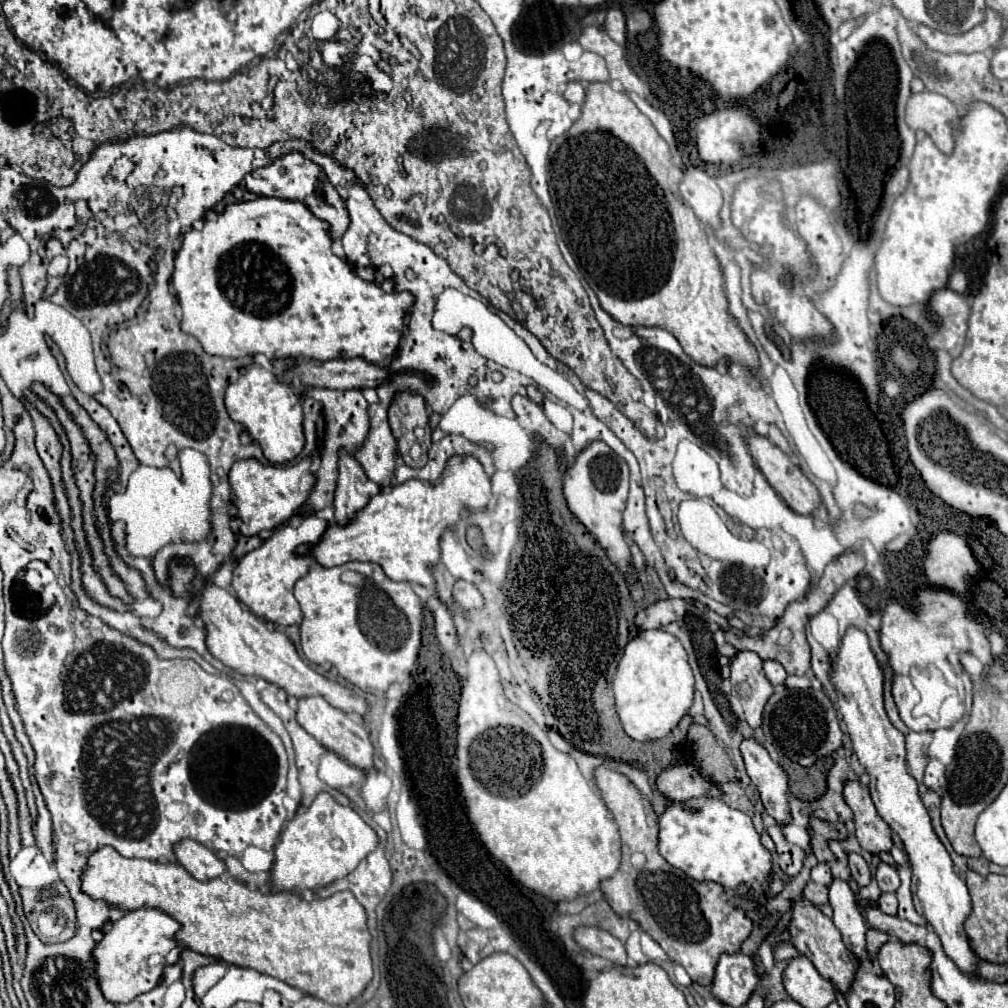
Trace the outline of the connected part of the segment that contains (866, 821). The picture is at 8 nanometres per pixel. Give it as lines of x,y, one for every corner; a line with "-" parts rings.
848,782
844,786
846,804
854,812
856,822
856,838
860,846
870,854
890,852
892,850
892,830
890,826
878,816
870,792
860,782

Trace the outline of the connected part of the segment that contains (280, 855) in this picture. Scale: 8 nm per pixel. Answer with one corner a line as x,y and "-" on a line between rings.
320,792
314,802
300,810
280,834
280,842
274,850
276,860
272,866
272,882
278,892
316,890
318,886
332,884
334,880
348,876
360,860
378,846
378,842
376,832
354,808
338,804
328,792

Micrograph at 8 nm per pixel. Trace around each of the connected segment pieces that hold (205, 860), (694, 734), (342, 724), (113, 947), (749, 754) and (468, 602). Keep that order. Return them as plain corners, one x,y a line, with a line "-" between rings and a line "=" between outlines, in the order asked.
182,840
176,844
176,858
180,866
184,866
200,882
218,878
226,872
224,860
194,840
=
692,724
688,730
688,742
694,746
694,762
712,782
724,784
726,780
734,778
730,756
706,726
=
314,696
314,698
304,698
298,700
298,722
300,726
312,734
322,746
326,746
330,752
334,752
336,756
340,756
342,760
348,760
352,766
360,768
360,770
370,770
374,768
374,746
370,742
368,732
364,730
360,720
354,720
350,714
330,706
324,698
=
138,908
138,910
128,910
124,918
112,922
112,930
104,934
102,942
98,942
94,950
94,960
96,960
96,978
100,980
104,998
110,1002
130,1002
138,994
150,992
164,970
164,962
158,966
148,966
148,958
152,954
166,956
172,948
178,946
176,932
182,926
168,916
166,912
158,908
=
744,740
742,756
746,762
748,776
760,792
760,800
766,812
780,824
790,824
790,806
788,806
788,776
786,772
770,758
768,750
756,740
=
458,580
454,584
454,598
464,610
472,610
472,608
482,608
484,606
484,598
478,592
478,588
474,584
470,584
470,582
464,582
464,580

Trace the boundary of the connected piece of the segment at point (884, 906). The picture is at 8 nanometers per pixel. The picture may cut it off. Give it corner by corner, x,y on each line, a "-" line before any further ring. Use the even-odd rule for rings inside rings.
882,894
878,906
880,906
882,912
894,916
894,914
898,912
898,900
896,900
896,894

